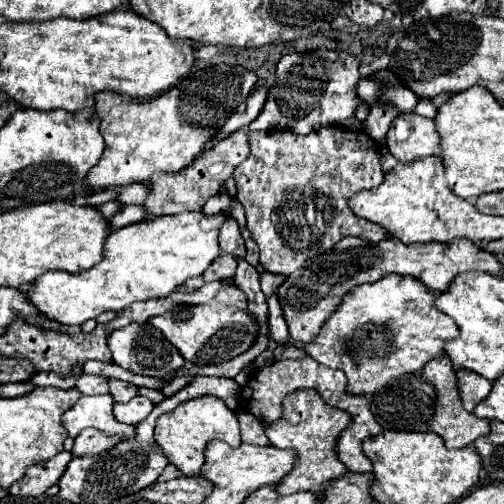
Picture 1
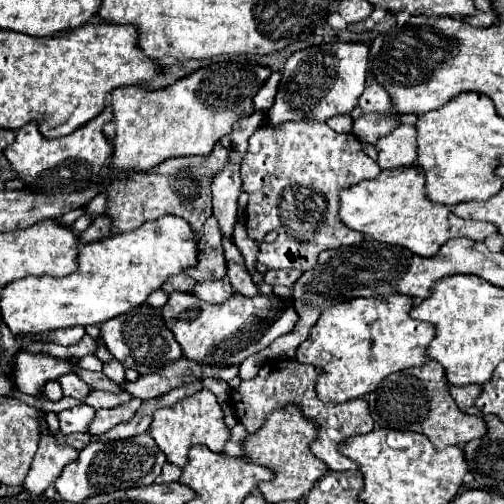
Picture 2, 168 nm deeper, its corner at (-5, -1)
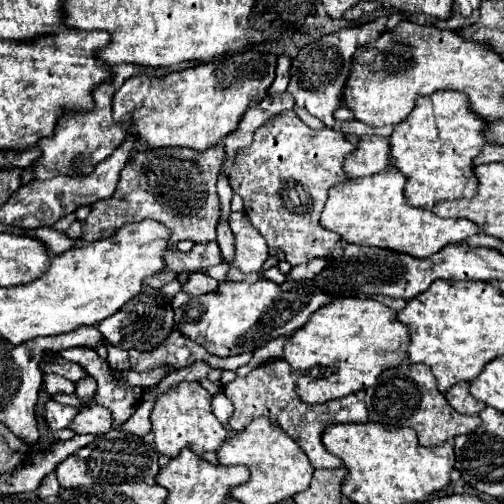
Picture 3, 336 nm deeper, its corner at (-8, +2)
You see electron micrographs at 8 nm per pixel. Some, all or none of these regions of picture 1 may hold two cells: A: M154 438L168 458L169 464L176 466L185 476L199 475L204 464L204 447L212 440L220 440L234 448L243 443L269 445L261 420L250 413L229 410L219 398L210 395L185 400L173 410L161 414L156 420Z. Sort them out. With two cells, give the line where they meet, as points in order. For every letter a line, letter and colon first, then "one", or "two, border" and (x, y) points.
A: two, border (236, 412), (234, 415), (237, 420), (239, 438), (242, 443)

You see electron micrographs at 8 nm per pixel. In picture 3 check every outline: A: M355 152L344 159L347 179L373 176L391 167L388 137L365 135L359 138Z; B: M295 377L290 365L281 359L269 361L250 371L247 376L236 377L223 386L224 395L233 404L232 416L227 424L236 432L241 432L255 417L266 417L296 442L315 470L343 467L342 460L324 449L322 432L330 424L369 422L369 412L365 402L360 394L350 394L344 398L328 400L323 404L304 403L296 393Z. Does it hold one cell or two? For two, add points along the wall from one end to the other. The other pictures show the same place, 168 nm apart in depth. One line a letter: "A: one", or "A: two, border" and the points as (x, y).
A: one
B: one

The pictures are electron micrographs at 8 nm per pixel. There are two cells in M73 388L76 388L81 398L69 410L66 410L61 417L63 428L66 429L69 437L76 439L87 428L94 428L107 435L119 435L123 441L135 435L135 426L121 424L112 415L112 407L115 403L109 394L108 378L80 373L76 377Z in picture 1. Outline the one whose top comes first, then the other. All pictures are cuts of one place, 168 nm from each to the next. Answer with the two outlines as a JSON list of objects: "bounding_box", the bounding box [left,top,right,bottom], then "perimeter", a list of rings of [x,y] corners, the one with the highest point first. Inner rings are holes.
[{"bounding_box":[73,373,109,397],"perimeter":[[[80,373],[73,388],[84,397],[109,394],[108,378],[92,374]]]},{"bounding_box":[61,394,135,441],"perimeter":[[[110,394],[84,397],[62,414],[61,422],[69,437],[77,438],[87,428],[106,433],[107,435],[119,435],[123,441],[132,438],[135,426],[124,425],[116,421],[112,415],[114,401]]]}]

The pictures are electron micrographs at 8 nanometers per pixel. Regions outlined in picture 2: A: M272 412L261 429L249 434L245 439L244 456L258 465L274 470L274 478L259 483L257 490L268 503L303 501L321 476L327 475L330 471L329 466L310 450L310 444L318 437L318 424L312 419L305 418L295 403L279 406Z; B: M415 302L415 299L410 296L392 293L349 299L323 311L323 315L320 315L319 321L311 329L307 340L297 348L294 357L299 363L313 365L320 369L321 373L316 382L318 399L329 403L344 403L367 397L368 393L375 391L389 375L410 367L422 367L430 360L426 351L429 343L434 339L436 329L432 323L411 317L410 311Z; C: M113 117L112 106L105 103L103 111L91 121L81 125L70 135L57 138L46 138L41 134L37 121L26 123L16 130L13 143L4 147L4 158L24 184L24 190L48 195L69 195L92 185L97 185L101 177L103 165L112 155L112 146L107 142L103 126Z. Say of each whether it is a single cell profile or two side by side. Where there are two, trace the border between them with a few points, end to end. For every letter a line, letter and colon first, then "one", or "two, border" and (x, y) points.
A: one
B: one
C: one

